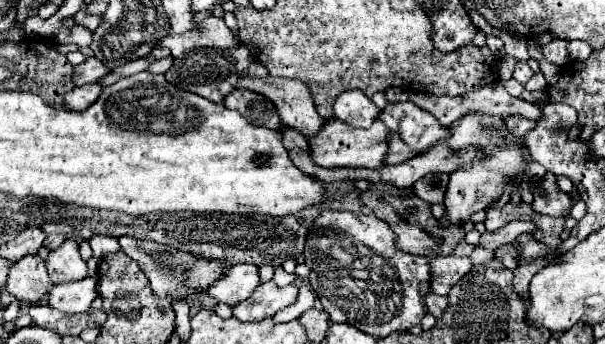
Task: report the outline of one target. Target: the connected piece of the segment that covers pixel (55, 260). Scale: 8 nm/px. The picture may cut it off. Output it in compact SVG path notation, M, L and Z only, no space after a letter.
M68 237L56 251L50 251L46 267L52 283L78 281L88 275L86 261L80 257L78 241L74 237Z

